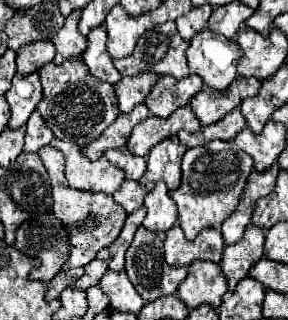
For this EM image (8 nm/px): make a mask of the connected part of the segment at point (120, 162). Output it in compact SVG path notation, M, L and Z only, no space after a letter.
M111 149L105 153L105 157L117 165L119 169L125 171L125 179L133 179L133 181L139 181L139 177L145 173L147 169L147 159L145 157L137 157L129 151L123 151L123 149Z

